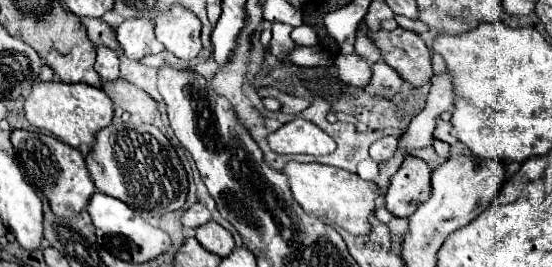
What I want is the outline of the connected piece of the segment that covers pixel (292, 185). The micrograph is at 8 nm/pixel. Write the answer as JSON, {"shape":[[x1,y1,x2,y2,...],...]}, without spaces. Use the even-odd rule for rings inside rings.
{"shape":[[287,161,283,167,283,173,289,179,289,189,293,193,293,199,311,215,319,219,327,219,351,235,367,235,371,225,369,217,375,209,375,199,377,199,377,185,373,181,365,181,355,173,329,167,329,165,319,165,319,163,297,163,297,161]]}

